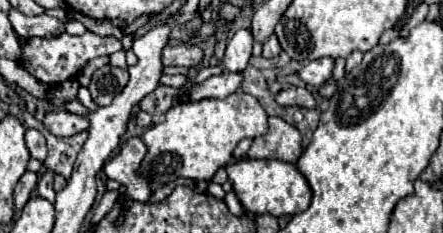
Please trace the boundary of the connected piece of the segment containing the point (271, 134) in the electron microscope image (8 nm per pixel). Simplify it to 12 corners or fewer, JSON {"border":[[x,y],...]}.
{"border":[[281,117],[253,139],[251,159],[297,163],[301,133]]}

